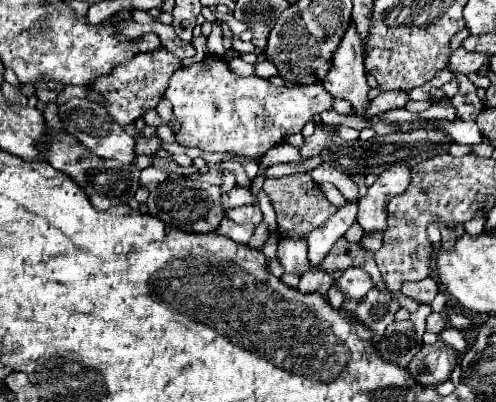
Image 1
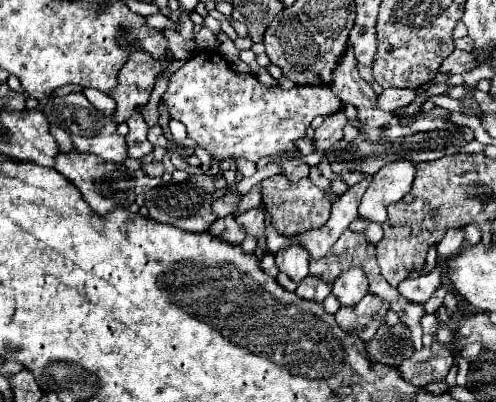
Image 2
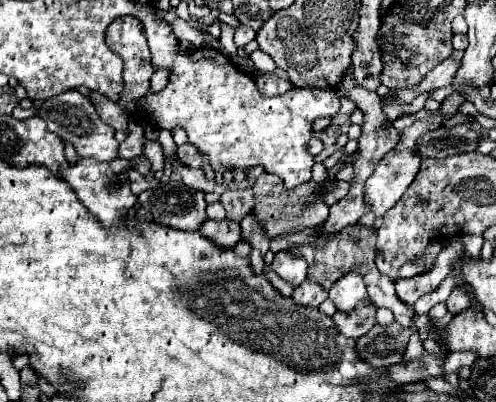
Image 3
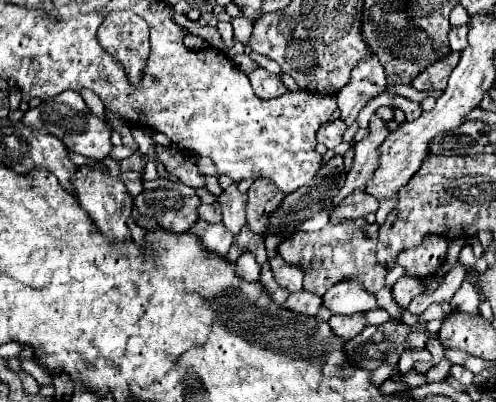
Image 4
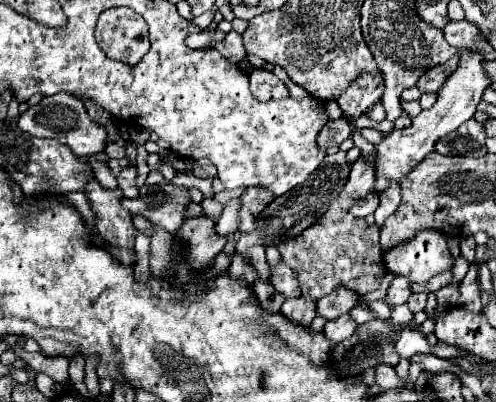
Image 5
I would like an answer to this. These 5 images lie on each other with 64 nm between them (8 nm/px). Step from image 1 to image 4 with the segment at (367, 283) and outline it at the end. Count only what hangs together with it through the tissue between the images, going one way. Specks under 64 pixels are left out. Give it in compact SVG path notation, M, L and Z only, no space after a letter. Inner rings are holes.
M344 280L324 294L324 304L332 314L356 314L378 308L376 298L358 280Z

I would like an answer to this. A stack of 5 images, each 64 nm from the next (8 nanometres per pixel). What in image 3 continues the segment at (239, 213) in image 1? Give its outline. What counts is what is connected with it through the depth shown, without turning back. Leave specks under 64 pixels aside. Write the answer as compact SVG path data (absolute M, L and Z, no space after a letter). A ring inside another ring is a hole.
M252 212L246 214L246 216L240 220L240 226L242 226L242 240L250 242L252 248L256 248L256 250L260 250L262 254L266 254L266 252L268 252L268 246L270 246L270 238L264 236L266 232L260 228L262 224L256 220L256 216L252 216Z

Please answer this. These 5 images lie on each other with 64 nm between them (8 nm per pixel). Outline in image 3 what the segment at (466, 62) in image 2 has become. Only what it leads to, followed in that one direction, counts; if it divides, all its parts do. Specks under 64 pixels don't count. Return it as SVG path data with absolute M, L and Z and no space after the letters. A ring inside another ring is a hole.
M454 50L450 58L446 58L444 62L440 62L432 72L428 72L428 76L424 76L424 80L418 84L422 92L434 90L434 88L444 88L452 84L454 74L458 72L460 64L462 64L462 54L460 50Z

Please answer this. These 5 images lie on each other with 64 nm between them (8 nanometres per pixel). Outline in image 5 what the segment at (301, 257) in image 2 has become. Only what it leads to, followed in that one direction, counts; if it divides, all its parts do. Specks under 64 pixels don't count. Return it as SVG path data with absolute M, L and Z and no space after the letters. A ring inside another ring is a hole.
M280 262L278 266L274 266L274 268L272 268L270 282L272 282L272 286L276 288L276 292L284 294L286 298L300 296L300 282L298 282L298 274L296 274L292 268L288 268L284 262Z

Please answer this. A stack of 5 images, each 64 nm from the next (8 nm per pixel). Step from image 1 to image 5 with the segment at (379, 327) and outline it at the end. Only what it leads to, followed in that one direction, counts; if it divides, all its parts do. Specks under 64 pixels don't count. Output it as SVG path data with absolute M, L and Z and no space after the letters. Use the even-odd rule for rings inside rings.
M344 314L334 320L328 320L324 326L324 334L328 336L328 340L338 344L340 340L346 340L348 336L352 336L356 332L356 328L358 328L358 324L348 314Z

